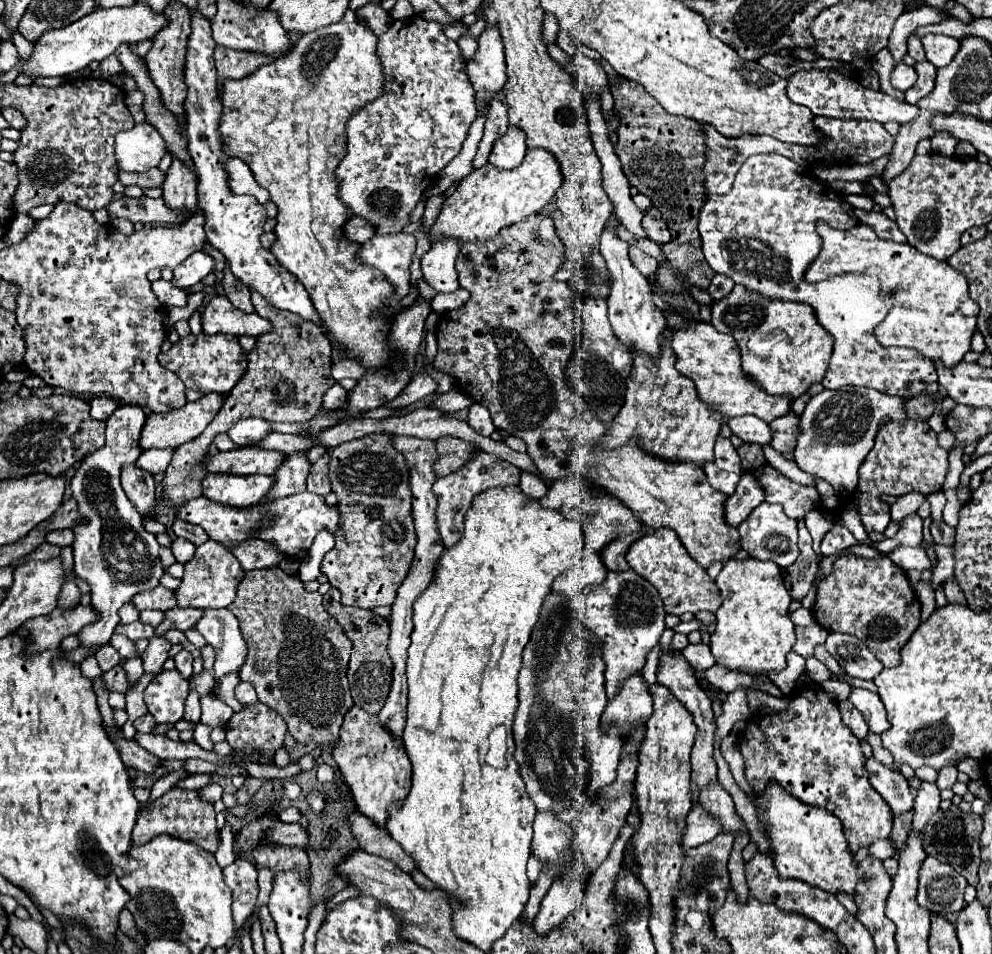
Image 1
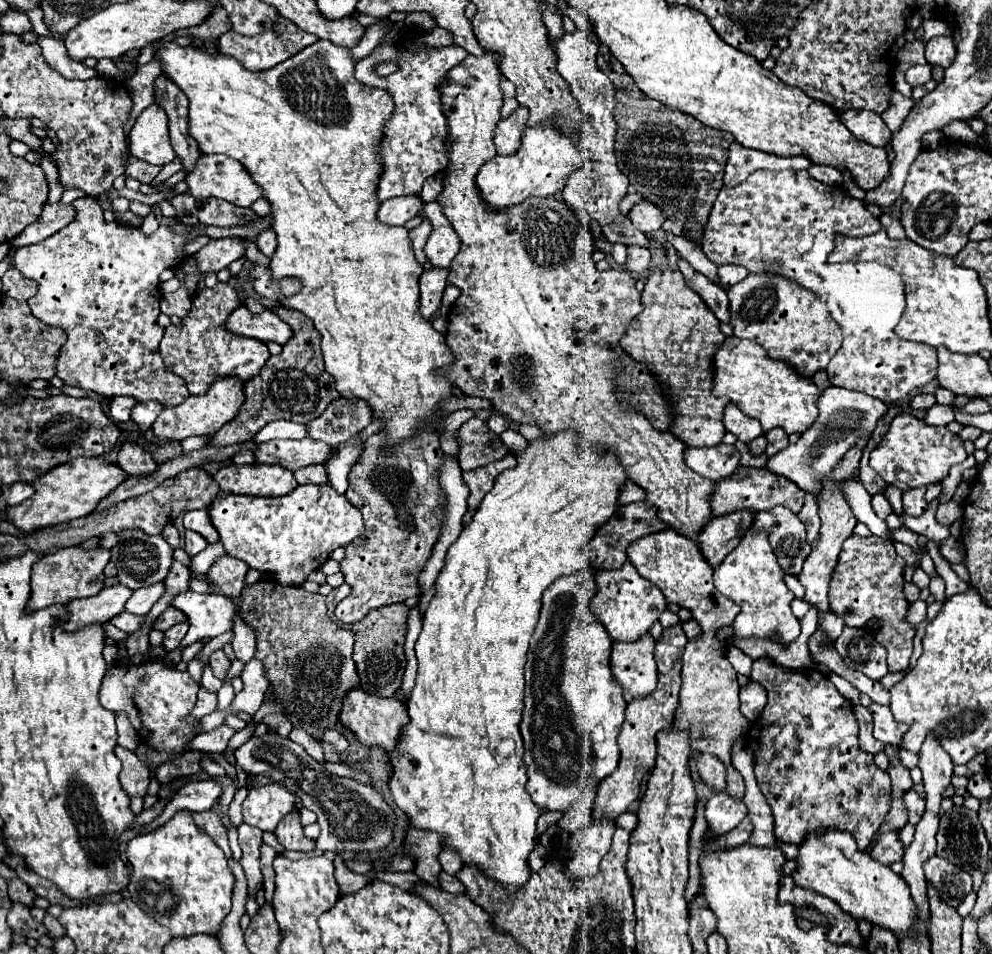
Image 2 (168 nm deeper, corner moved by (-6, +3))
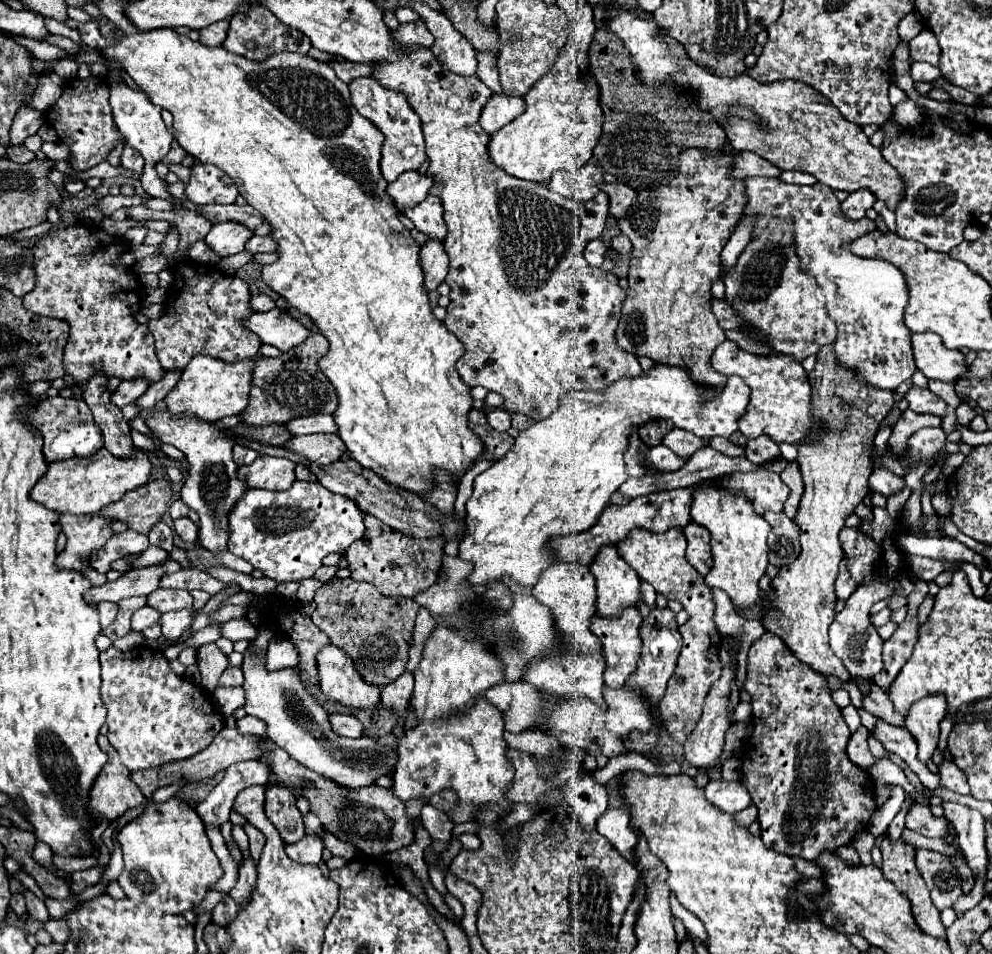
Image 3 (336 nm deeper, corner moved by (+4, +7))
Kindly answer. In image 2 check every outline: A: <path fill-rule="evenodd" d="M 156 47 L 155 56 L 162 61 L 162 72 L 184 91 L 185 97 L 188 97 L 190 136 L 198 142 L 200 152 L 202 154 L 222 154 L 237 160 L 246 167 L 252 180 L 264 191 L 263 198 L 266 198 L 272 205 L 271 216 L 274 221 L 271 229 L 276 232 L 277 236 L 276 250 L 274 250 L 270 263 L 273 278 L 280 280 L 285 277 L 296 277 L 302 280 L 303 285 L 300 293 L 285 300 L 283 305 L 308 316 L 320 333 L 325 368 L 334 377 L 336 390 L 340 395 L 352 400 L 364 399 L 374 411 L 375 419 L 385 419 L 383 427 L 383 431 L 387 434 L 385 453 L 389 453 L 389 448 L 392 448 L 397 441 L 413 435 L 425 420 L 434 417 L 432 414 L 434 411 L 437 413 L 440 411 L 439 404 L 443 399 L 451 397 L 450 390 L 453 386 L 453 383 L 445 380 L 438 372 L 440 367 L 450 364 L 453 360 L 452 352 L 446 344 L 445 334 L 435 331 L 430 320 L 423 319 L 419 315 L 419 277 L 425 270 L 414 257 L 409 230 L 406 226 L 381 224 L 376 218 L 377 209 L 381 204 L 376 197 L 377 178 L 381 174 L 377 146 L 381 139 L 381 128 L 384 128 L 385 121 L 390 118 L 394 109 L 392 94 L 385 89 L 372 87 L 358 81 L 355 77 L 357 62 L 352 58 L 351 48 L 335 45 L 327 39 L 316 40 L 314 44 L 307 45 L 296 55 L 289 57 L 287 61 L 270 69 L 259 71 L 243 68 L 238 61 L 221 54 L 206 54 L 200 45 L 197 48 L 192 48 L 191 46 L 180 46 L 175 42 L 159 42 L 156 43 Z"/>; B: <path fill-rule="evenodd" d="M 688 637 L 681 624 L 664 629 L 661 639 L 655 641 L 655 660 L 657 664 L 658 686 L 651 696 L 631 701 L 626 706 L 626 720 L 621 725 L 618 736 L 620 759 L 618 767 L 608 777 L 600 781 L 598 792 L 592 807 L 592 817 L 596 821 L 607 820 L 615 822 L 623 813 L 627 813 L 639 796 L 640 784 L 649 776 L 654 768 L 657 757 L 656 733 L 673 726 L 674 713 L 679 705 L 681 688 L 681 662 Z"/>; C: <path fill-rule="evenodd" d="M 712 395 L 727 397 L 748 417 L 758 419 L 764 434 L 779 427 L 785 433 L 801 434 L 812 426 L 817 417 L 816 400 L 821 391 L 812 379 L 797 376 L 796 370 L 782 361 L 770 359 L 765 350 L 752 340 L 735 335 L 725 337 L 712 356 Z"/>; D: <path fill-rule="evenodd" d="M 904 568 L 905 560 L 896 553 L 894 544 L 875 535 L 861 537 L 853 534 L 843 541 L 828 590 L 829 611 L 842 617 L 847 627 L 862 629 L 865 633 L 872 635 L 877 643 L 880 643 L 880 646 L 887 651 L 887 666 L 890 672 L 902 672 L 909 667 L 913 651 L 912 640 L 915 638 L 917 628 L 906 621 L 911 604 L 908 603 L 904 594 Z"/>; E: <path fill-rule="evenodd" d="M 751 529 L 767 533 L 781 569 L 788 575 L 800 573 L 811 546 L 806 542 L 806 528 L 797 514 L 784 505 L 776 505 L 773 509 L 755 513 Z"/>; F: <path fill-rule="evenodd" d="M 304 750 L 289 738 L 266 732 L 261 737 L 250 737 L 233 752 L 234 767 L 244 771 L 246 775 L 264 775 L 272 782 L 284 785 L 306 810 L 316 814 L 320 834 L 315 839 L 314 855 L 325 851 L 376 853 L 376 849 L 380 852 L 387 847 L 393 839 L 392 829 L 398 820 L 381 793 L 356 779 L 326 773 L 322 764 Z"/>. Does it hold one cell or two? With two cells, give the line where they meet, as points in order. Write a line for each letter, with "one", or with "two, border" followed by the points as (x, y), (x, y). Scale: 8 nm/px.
A: one
B: one
C: one
D: one
E: one
F: one

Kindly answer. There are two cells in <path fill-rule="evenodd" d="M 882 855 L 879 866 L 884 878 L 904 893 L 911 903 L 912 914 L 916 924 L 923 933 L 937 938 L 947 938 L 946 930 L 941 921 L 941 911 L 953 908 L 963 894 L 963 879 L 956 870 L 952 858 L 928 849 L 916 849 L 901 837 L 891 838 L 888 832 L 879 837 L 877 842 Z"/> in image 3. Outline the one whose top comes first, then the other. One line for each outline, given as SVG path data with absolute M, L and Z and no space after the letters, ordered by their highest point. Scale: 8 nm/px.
M884 832L879 837L877 844L882 855L882 863L879 869L884 874L884 878L888 879L900 892L908 897L911 903L912 914L915 917L918 927L922 929L923 933L929 934L930 936L947 938L947 928L944 928L944 925L942 925L941 911L938 911L936 906L933 905L930 890L928 890L928 886L926 886L926 882L924 882L924 878L922 878L922 874L920 874L915 864L917 849L912 844L904 841L902 836L895 839L891 838L888 832Z
M917 849L915 864L930 890L936 909L945 911L953 908L963 894L963 879L952 858L936 851Z

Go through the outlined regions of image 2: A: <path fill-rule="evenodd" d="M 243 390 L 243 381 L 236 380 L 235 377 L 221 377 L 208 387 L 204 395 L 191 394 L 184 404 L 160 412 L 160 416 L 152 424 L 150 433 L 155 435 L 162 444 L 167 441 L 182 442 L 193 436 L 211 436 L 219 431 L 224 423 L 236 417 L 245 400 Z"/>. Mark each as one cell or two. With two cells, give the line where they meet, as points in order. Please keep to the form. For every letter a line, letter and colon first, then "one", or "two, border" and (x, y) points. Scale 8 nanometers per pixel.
A: one

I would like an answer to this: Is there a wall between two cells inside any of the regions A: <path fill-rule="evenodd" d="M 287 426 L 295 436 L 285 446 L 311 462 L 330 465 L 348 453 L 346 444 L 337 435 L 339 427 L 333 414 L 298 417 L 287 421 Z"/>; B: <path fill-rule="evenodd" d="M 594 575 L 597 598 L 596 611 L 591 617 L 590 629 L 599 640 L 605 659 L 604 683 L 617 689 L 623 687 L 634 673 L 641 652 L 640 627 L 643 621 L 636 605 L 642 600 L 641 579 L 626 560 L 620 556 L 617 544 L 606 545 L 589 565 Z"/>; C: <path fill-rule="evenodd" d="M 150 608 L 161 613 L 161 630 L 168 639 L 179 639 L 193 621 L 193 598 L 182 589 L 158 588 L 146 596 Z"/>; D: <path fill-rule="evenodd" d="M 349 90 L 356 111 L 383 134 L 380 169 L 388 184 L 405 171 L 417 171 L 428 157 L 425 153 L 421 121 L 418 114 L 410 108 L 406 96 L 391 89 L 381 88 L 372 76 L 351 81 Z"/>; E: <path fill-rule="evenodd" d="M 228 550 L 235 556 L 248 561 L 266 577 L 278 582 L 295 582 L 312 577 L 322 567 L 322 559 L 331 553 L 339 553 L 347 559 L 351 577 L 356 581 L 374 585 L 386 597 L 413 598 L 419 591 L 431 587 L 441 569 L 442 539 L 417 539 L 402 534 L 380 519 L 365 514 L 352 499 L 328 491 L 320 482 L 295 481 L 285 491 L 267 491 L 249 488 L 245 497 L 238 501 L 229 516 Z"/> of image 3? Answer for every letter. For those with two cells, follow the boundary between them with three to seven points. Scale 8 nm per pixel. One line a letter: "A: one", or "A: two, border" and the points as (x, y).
A: two, border (336, 434), (317, 432), (295, 436)
B: two, border (635, 606), (629, 604), (613, 615), (596, 614)
C: two, border (192, 610), (190, 608), (181, 608), (169, 610), (161, 614)
D: one
E: two, border (364, 513), (364, 532), (343, 555)

